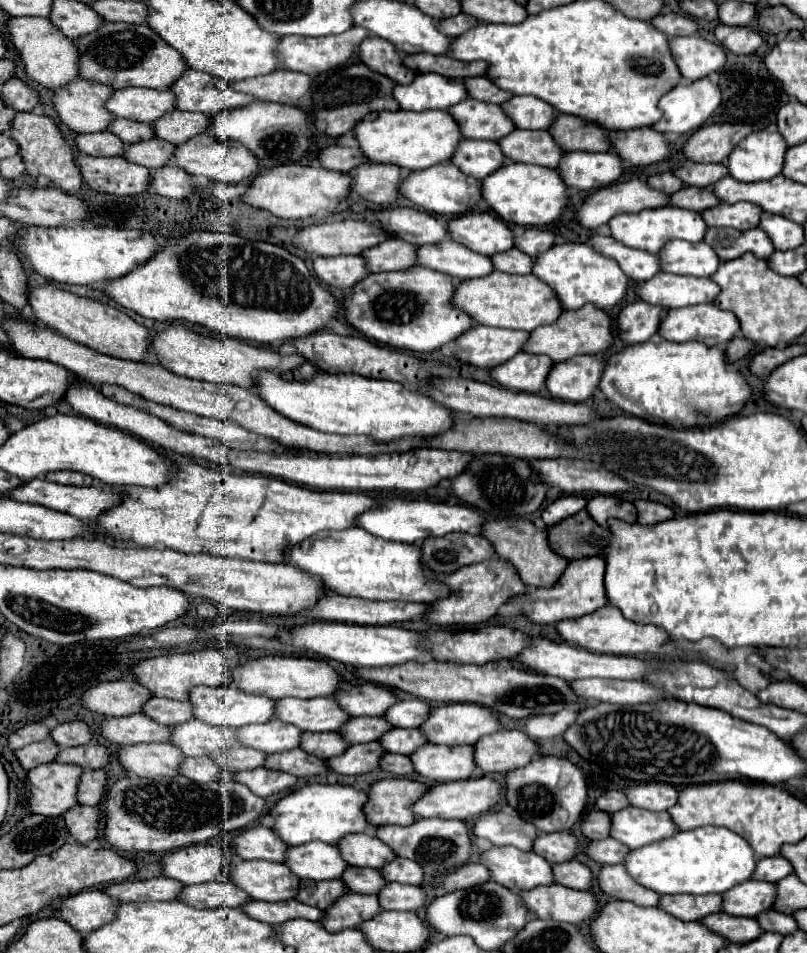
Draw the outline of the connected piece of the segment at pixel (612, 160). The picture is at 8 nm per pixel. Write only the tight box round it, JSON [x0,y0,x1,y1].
[557,152,623,190]

